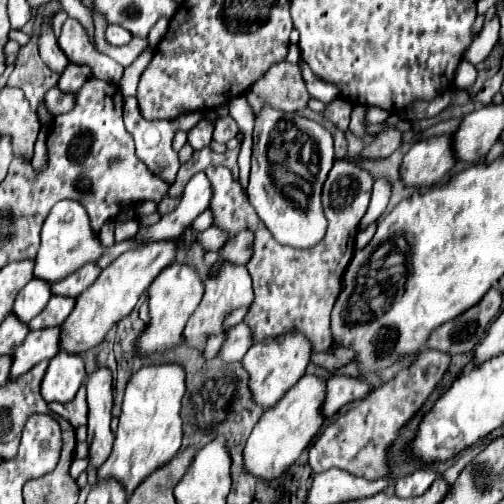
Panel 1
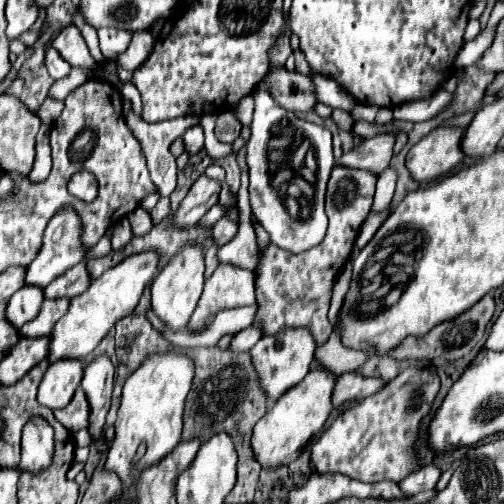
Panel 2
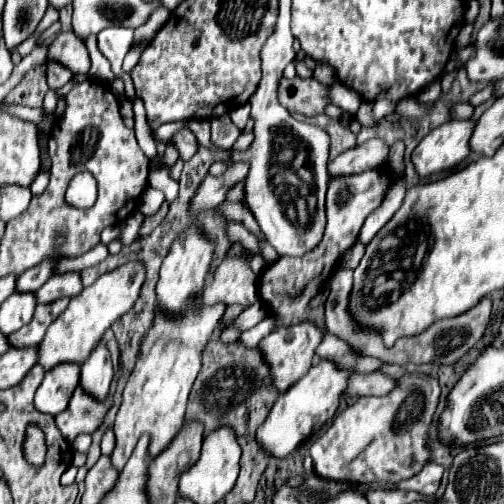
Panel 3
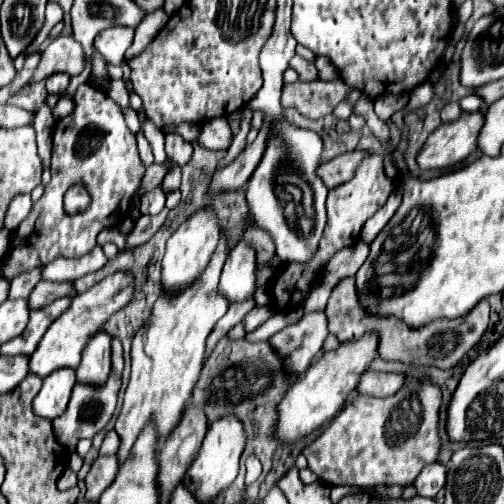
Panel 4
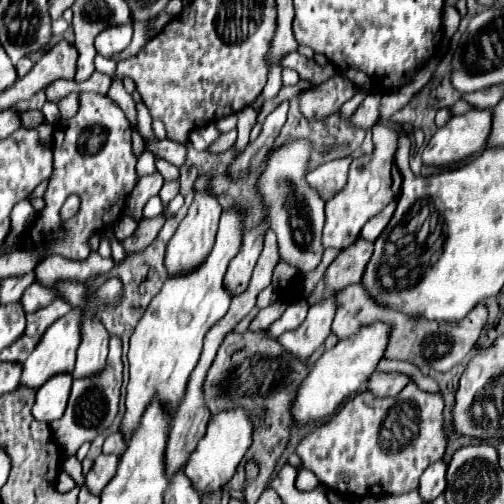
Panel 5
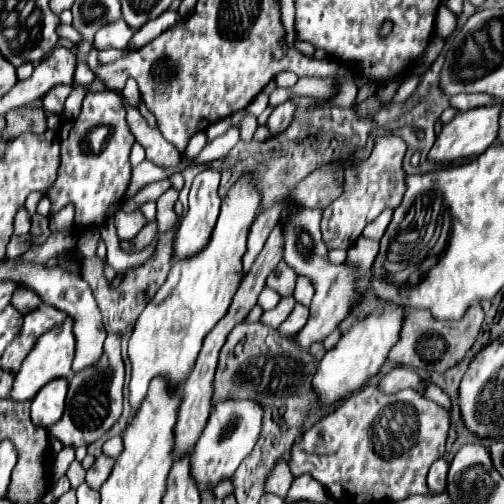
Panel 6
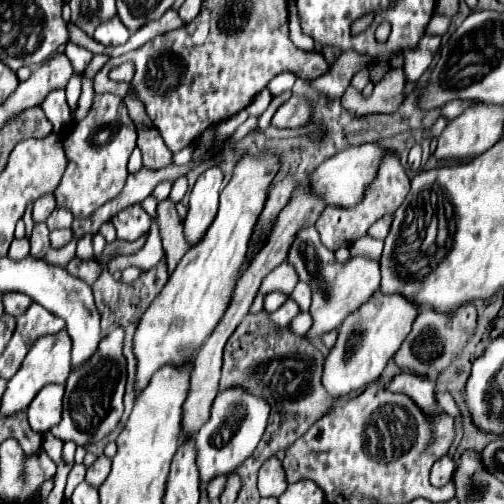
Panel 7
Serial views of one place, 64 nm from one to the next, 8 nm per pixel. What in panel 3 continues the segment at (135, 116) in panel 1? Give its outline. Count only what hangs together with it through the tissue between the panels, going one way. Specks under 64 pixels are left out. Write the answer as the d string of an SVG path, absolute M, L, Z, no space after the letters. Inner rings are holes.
M176 120L176 122L172 122L172 124L162 124L160 128L150 130L150 134L152 134L152 138L154 138L156 144L166 144L168 140L172 140L172 136L174 136L176 132L180 132L180 130L186 128L186 126L188 126L188 120ZM156 154L156 158L150 162L150 178L148 184L156 190L162 190L166 200L172 202L178 194L178 182L170 176L170 168L168 166L160 166L162 164L162 156Z

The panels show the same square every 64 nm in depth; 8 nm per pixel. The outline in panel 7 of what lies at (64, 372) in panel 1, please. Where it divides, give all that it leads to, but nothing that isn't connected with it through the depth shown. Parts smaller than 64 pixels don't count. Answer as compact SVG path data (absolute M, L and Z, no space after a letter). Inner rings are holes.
M64 384L44 386L28 406L28 422L36 432L48 432L60 422Z

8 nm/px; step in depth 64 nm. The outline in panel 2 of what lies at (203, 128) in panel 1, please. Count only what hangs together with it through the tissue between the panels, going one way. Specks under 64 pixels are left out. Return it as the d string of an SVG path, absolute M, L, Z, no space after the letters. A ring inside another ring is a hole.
M192 126L192 128L188 128L188 132L184 132L182 140L184 140L186 150L190 154L196 154L204 148L204 130L200 126Z

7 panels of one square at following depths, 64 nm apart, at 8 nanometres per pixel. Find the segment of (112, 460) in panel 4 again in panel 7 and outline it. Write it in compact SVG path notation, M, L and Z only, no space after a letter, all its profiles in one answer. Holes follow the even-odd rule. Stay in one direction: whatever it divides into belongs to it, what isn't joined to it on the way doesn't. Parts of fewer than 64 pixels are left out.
M98 456L96 462L94 462L94 464L88 468L88 472L86 472L86 482L88 482L90 486L98 488L98 486L106 480L106 476L108 476L108 472L110 472L110 464L112 464L110 458Z

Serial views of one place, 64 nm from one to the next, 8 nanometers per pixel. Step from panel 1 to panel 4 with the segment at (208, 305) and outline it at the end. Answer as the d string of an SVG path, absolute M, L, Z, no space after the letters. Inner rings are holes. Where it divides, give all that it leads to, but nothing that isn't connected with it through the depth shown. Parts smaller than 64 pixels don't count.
M238 242L226 258L218 292L226 296L228 302L242 302L254 298L256 288L256 252L248 244Z

